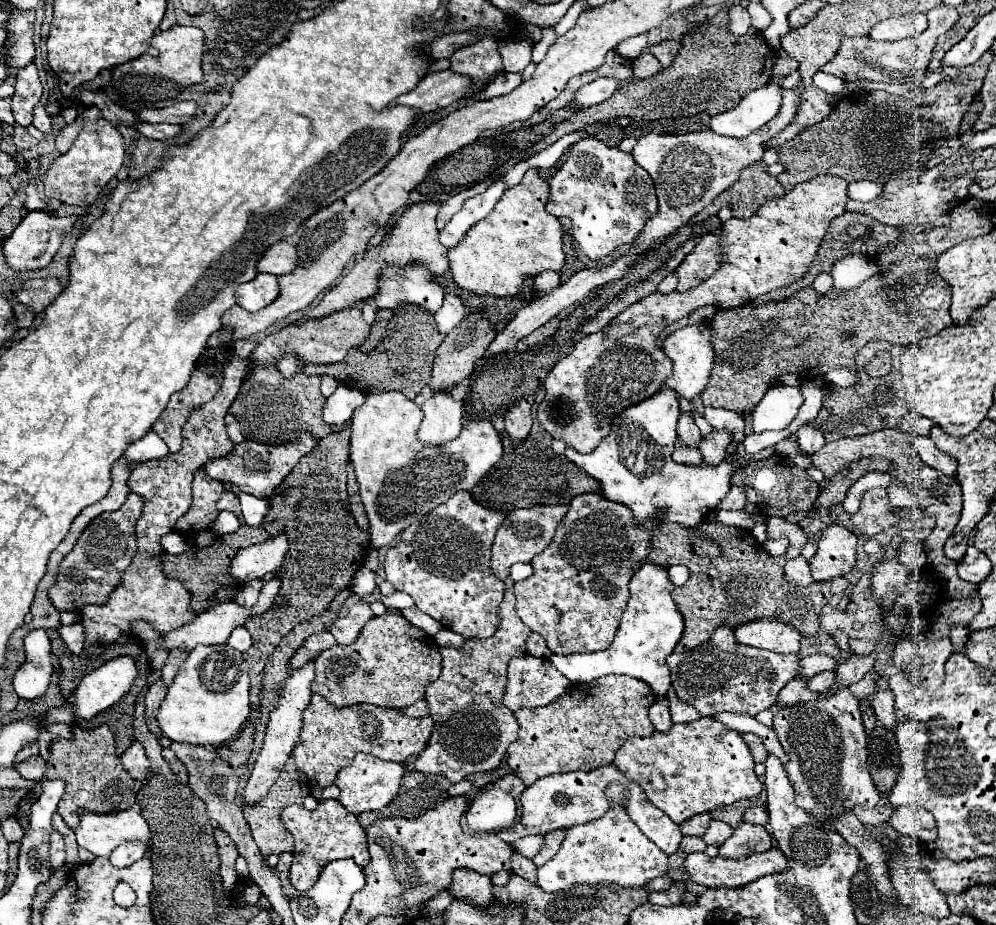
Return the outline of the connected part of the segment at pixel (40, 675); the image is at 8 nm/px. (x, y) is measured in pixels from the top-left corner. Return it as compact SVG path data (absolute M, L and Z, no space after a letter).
M30 631L24 643L32 645L26 649L26 663L16 671L12 685L20 697L36 699L44 695L54 673L54 665L50 661L50 641L46 631Z

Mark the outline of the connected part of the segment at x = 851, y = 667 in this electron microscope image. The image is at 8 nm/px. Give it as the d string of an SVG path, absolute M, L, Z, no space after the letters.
M874 653L872 655L866 655L866 657L852 655L852 659L848 659L846 663L838 665L834 669L838 683L834 683L834 687L828 687L826 693L820 693L818 699L826 699L826 695L834 695L834 691L840 691L842 687L850 687L850 685L858 683L874 667L874 661L876 661L876 655Z

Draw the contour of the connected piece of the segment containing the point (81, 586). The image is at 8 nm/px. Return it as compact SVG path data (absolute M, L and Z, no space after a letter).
M130 493L120 509L102 513L90 521L74 549L62 559L58 567L58 581L48 591L48 597L58 611L80 611L86 605L106 603L110 591L118 587L122 571L130 567L130 559L134 559L134 551L138 549L134 539L134 523L138 521L138 515L142 515L142 497Z

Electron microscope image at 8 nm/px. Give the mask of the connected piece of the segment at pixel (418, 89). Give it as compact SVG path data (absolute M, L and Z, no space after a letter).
M452 71L428 73L418 81L418 85L412 91L400 95L394 103L390 103L390 107L406 105L420 113L430 113L470 93L474 93L474 87L470 85L470 79L466 79L464 75L456 75Z

